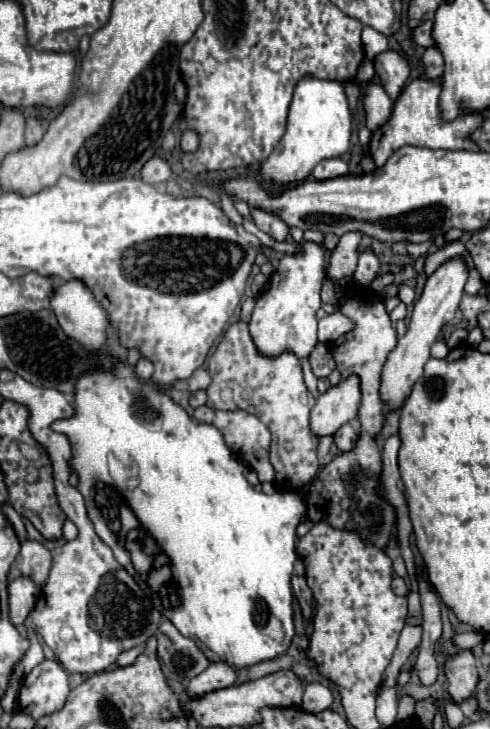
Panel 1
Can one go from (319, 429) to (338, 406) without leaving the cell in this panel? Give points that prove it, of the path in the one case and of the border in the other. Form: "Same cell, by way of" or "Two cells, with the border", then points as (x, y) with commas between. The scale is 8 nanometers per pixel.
Same cell, by way of (333, 419)

